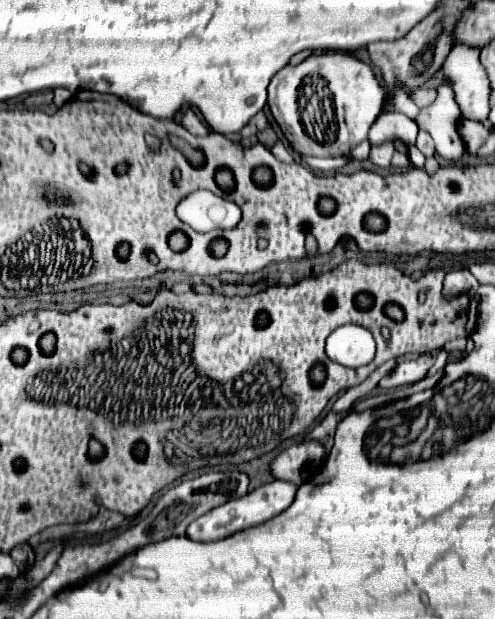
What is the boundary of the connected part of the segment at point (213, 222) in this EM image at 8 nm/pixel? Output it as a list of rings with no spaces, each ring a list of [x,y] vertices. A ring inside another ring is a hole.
[[[208,191],[193,192],[180,201],[176,215],[194,231],[232,229],[240,221],[240,207]]]

